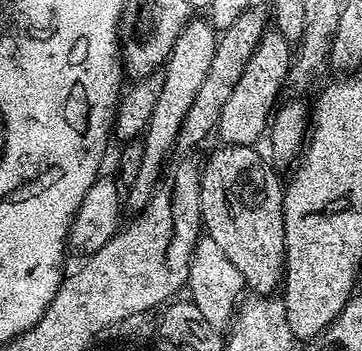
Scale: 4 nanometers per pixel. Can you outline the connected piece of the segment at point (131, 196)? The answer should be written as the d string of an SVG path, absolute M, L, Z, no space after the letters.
M207 19L201 21L189 20L176 36L174 47L170 51L168 60L162 66L164 82L162 95L158 95L158 104L154 106L154 115L150 115L150 123L142 134L144 154L142 168L138 171L138 179L127 186L126 201L133 205L136 211L145 209L150 203L154 190L161 184L160 164L174 153L174 146L178 139L178 131L182 127L182 119L186 119L186 111L194 104L202 82L206 80L210 68L210 59L214 59L216 39L218 33L213 29L212 22Z

